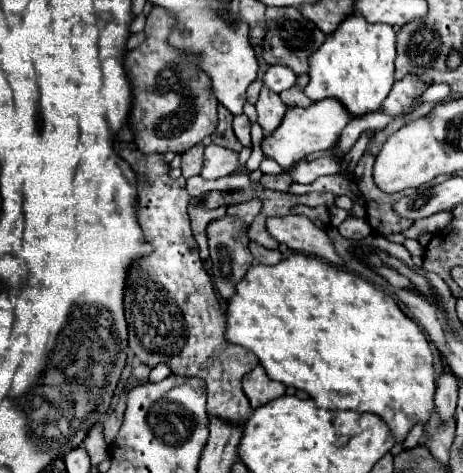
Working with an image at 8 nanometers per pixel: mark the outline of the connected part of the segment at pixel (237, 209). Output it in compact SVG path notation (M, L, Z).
M253 198L253 200L249 200L249 202L241 202L241 204L235 204L235 206L229 206L227 208L227 214L229 216L237 216L237 218L241 218L247 226L253 222L253 218L257 216L261 212L261 200L257 198Z

